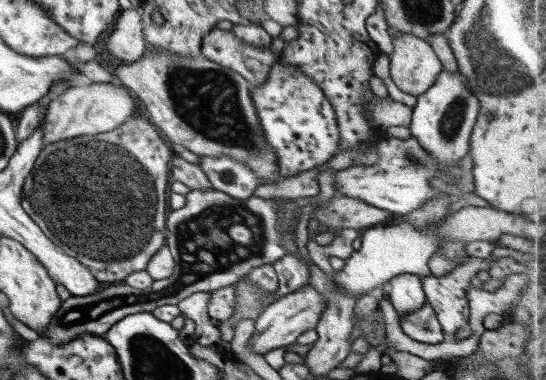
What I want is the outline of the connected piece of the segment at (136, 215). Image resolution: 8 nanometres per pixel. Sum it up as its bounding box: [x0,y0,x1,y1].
[21,98,172,284]

